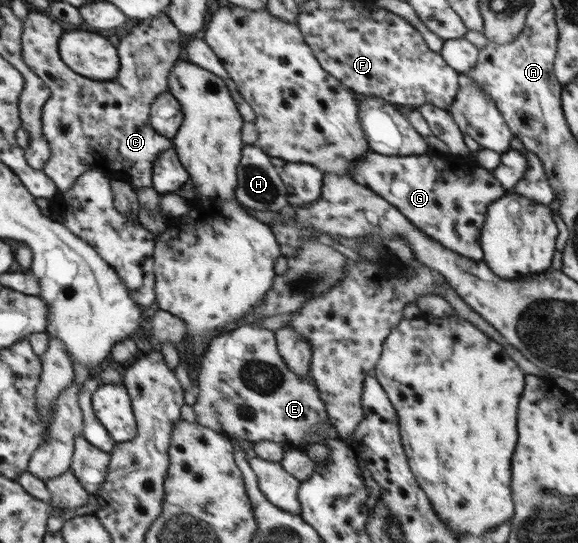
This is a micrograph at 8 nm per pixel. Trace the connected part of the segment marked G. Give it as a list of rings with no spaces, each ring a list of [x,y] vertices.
[[[369,151],[369,154],[365,155],[365,158],[361,159],[360,162],[354,162],[354,178],[382,196],[388,203],[396,206],[418,230],[425,232],[430,238],[441,243],[443,247],[449,248],[468,259],[482,262],[483,250],[480,246],[480,231],[486,219],[486,210],[491,203],[504,196],[507,191],[501,187],[500,181],[496,179],[492,170],[480,167],[472,155],[463,157],[462,163],[464,164],[462,177],[456,175],[456,179],[452,179],[450,171],[448,171],[448,179],[442,181],[440,179],[440,167],[432,165],[432,157],[429,154],[386,156]]]

